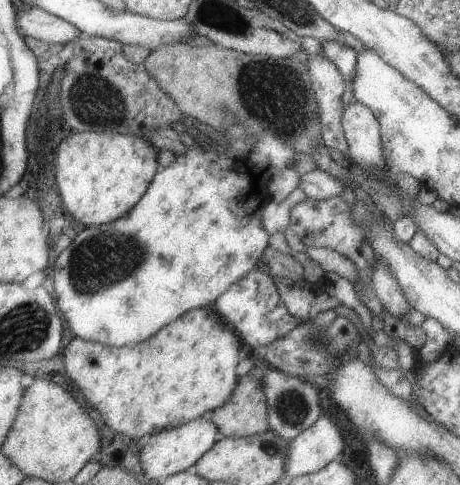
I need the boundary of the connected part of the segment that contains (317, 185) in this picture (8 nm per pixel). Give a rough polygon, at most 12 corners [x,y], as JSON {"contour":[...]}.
{"contour":[[316,168],[302,176],[298,188],[308,200],[342,196],[348,186]]}

